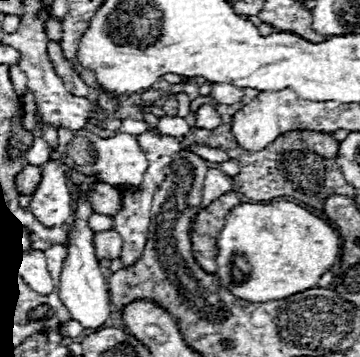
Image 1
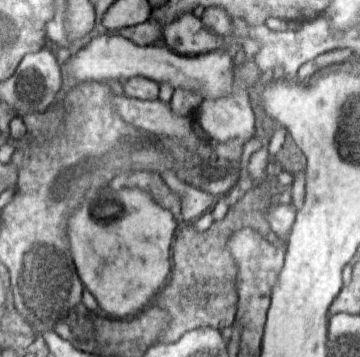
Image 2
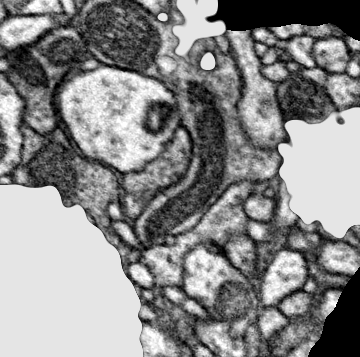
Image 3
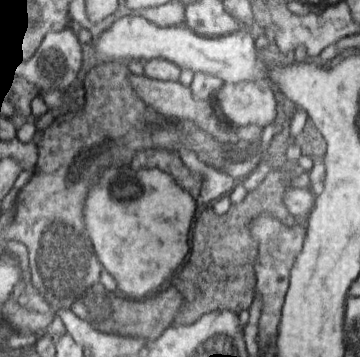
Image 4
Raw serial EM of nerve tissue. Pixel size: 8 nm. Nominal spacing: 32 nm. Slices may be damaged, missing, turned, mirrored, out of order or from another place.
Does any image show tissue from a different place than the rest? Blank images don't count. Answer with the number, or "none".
none

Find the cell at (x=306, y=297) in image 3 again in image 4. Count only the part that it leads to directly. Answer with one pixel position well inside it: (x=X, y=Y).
(x=237, y=3)

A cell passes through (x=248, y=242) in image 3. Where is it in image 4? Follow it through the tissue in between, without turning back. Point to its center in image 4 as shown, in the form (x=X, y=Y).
(x=204, y=88)

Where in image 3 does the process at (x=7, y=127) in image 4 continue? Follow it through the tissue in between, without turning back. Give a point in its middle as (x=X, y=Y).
(x=264, y=37)

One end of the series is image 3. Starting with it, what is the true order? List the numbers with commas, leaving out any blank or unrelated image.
3, 1, 2, 4

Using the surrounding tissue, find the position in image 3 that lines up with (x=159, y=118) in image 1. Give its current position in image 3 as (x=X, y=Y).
(x=149, y=288)

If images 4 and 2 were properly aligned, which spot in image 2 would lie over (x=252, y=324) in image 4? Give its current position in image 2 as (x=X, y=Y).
(x=234, y=341)

